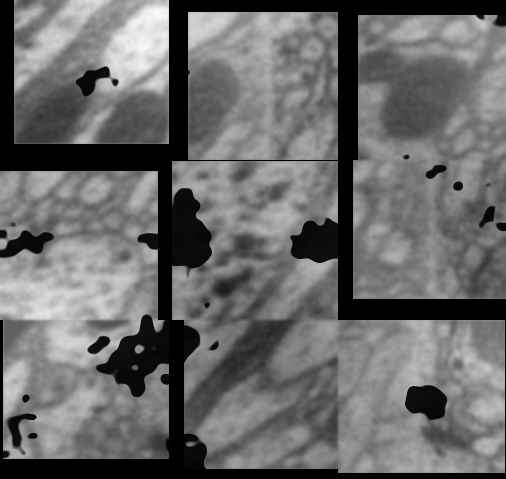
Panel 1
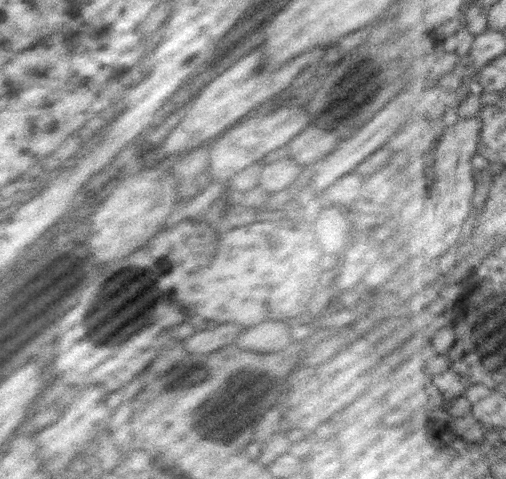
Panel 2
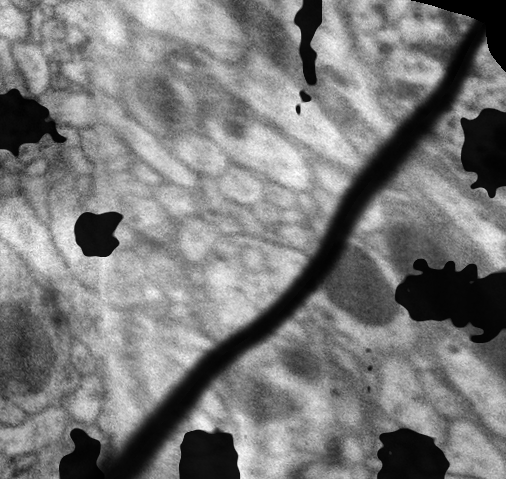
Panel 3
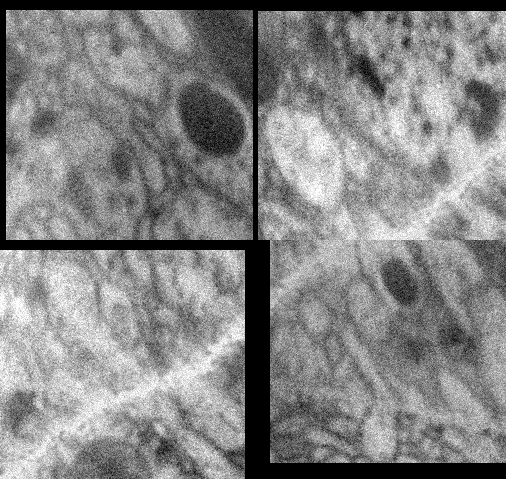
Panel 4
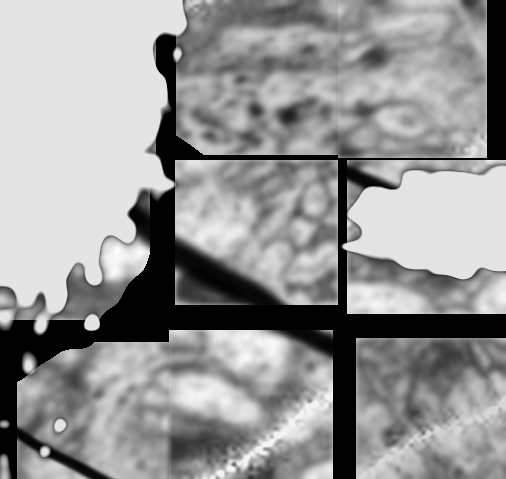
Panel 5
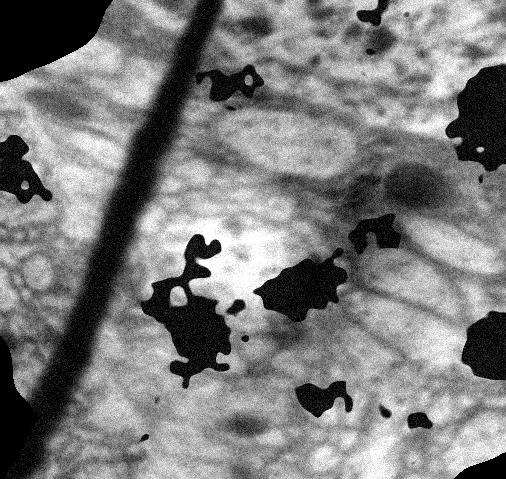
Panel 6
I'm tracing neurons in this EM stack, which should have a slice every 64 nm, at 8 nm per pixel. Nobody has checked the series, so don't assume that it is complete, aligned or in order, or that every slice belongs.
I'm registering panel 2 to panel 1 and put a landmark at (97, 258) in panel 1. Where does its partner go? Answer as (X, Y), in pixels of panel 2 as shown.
(276, 247)

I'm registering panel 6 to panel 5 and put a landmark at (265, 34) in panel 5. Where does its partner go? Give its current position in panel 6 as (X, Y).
(408, 121)

